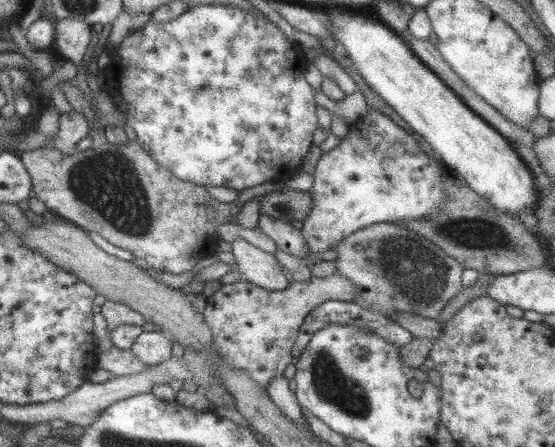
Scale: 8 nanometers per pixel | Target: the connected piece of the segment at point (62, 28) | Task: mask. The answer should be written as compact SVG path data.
M57 19L54 22L54 46L70 62L82 62L90 44L91 26L83 20Z

